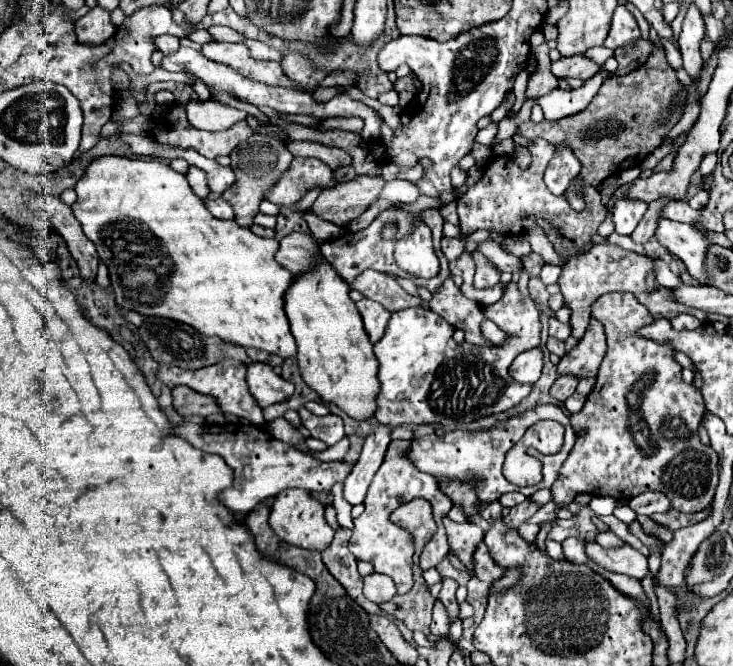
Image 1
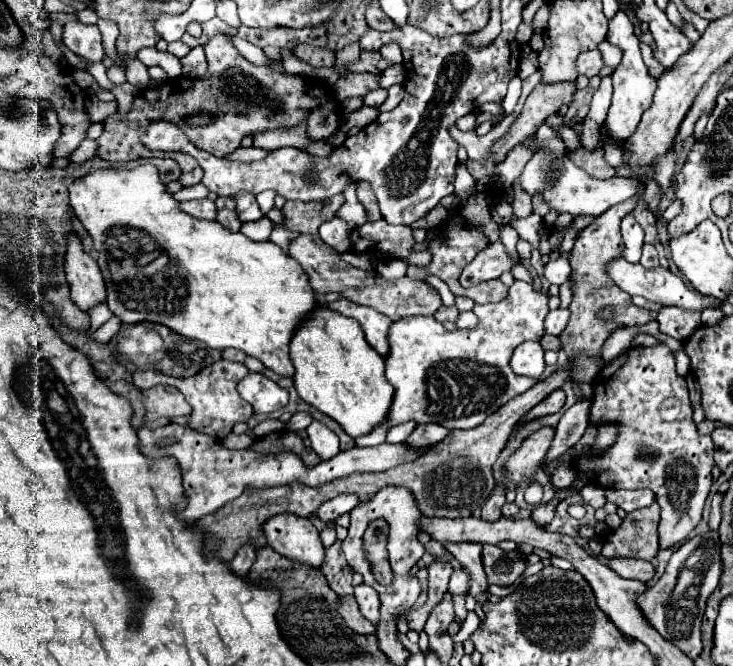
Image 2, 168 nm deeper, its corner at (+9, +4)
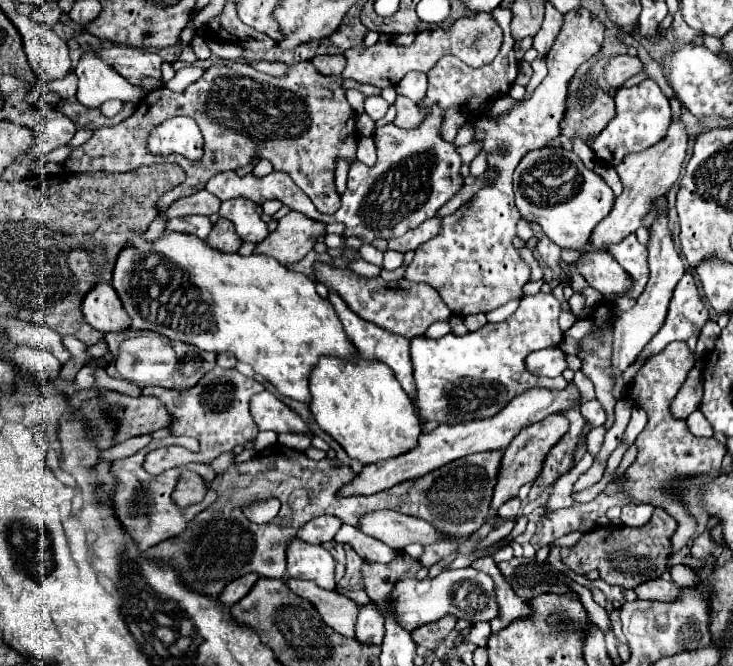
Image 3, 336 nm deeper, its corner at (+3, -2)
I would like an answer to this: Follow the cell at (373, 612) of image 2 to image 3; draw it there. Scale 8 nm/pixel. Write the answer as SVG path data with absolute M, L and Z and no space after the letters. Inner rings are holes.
M367 603L359 607L355 639L363 643L377 643L377 645L383 641L383 615L375 605Z

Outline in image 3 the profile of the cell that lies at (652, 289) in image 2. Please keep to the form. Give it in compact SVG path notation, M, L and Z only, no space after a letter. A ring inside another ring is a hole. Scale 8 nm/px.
M607 251L581 255L581 259L577 261L577 269L585 277L585 281L605 297L627 295L633 287L631 275L623 271L623 267Z

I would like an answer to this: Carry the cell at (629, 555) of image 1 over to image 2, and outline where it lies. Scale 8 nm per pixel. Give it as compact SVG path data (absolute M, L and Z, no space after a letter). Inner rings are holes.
M611 559L609 567L623 579L637 579L641 583L649 583L655 575L655 567L649 561L641 559Z

